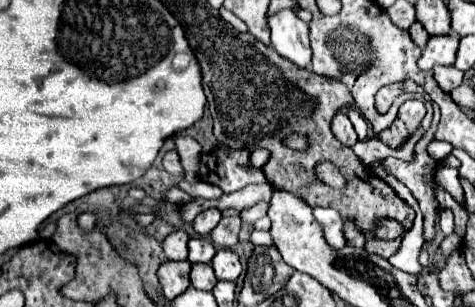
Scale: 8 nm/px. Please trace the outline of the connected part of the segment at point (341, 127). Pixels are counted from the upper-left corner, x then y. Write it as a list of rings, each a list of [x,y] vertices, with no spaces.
[[[337,113],[333,117],[331,131],[347,147],[351,147],[351,145],[357,143],[357,133],[355,133],[355,129],[353,129],[353,125],[351,125],[351,121],[349,121],[349,117],[345,113]]]

